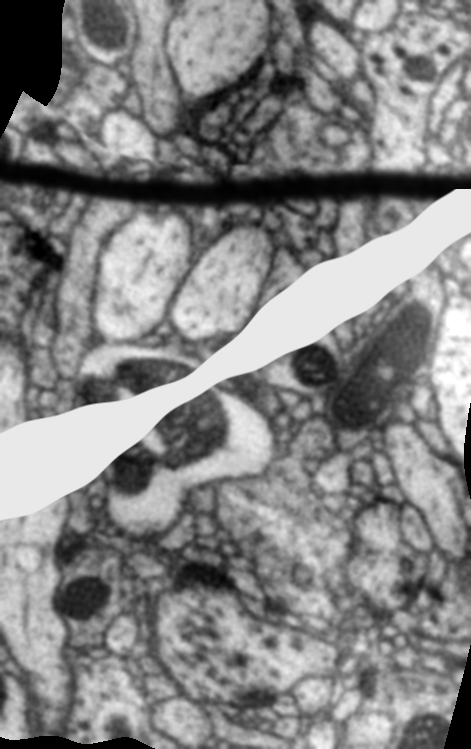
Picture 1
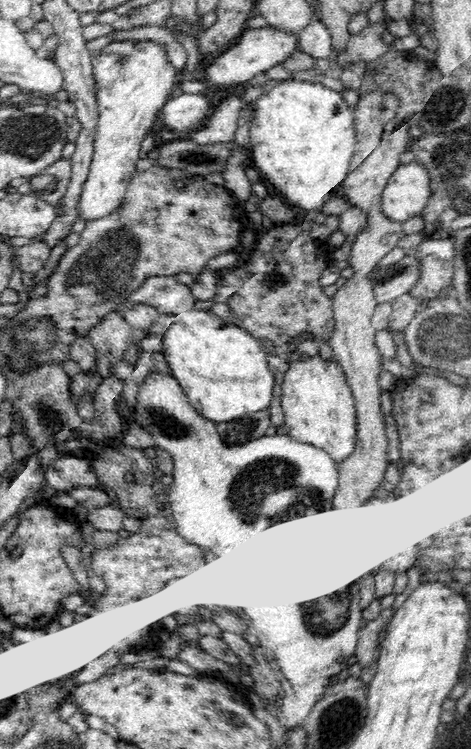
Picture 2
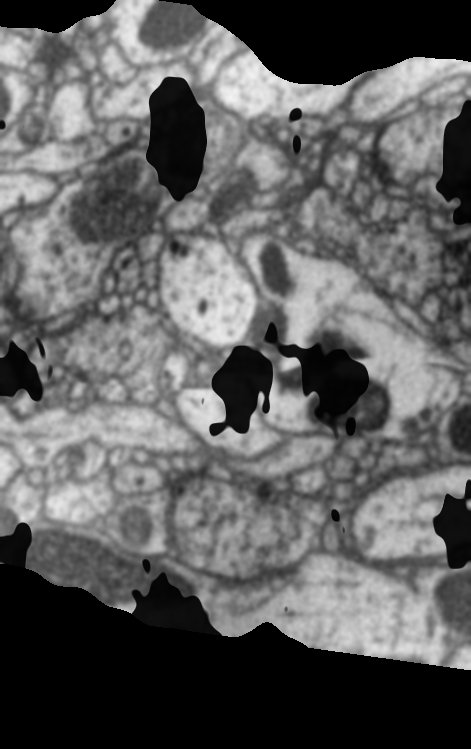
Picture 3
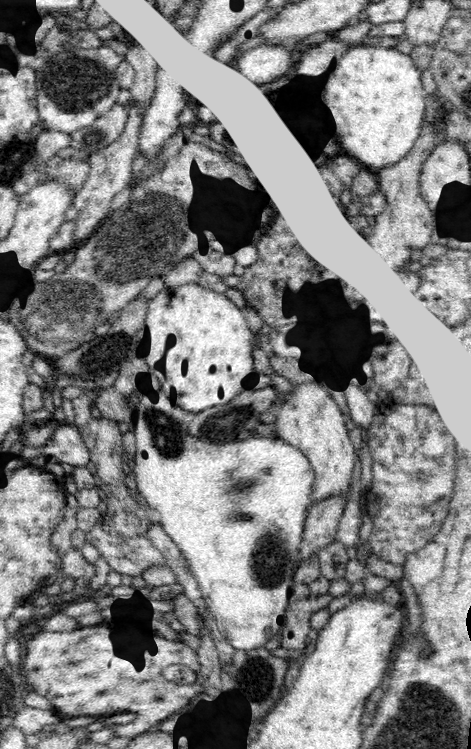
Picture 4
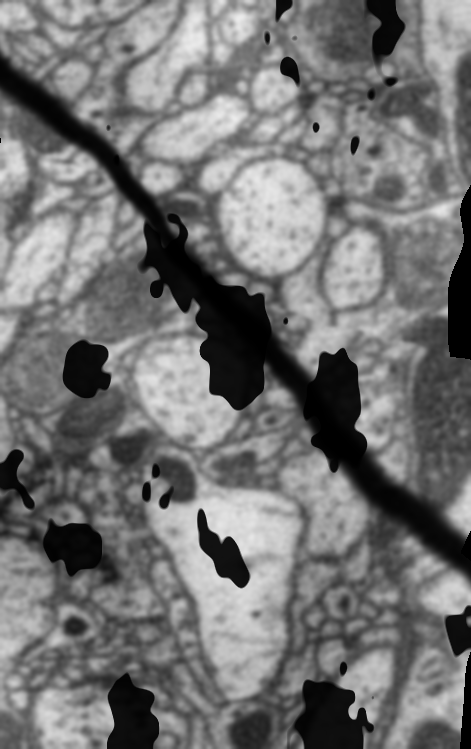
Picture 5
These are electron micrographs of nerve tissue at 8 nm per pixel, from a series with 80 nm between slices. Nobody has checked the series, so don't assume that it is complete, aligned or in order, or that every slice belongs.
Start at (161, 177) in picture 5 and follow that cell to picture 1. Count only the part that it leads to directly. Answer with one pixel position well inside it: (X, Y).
(328, 42)

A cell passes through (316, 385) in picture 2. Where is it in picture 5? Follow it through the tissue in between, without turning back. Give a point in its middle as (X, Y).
(339, 509)

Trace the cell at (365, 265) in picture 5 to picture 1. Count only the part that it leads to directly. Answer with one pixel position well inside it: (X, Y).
(129, 144)

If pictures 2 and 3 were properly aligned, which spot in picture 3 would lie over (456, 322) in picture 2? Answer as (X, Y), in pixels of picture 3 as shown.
(122, 537)

